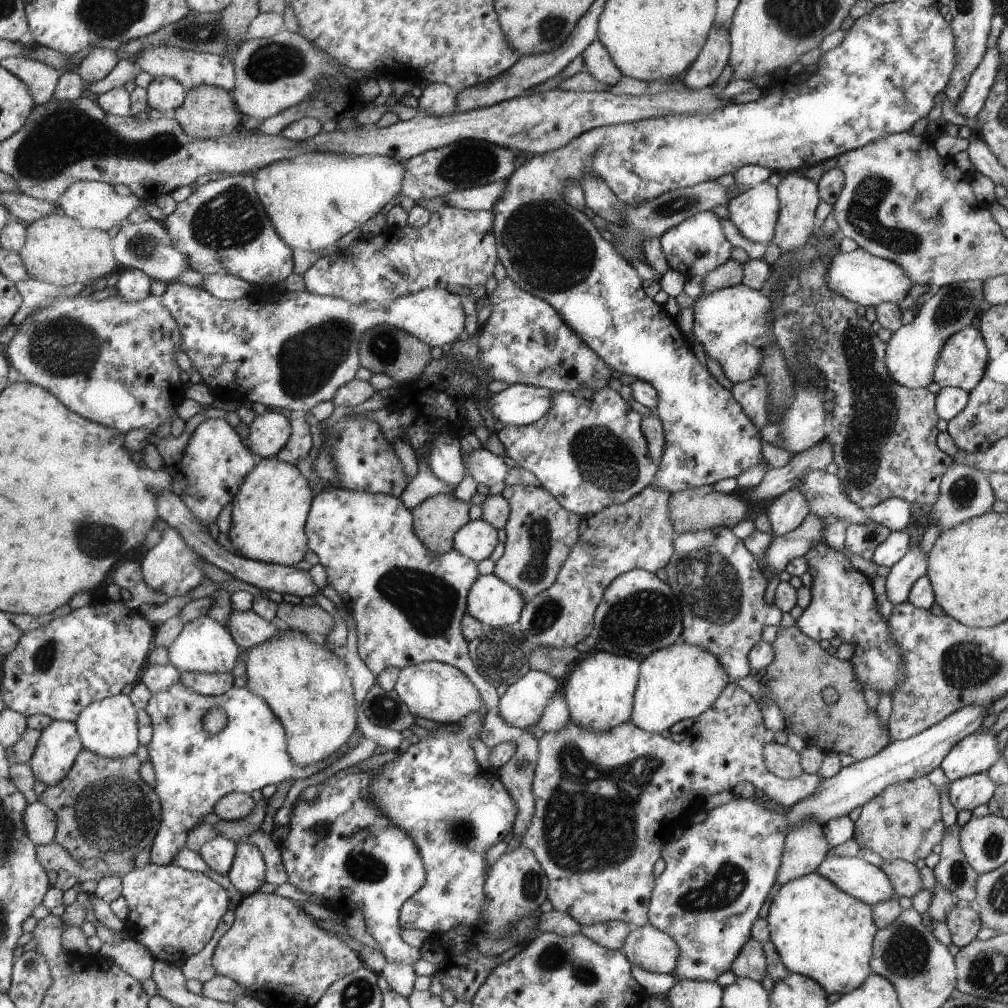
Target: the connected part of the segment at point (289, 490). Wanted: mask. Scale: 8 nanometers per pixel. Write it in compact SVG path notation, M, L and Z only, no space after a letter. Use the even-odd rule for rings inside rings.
M276 457L259 458L258 465L232 500L234 511L227 536L246 559L293 567L309 550L306 524L313 501L311 486L295 464Z

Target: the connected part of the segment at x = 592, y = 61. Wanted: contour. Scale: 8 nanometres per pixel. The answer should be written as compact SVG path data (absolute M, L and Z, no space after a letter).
M599 40L591 43L582 56L588 73L601 84L607 84L607 86L611 87L621 78L622 74L613 64L609 53Z

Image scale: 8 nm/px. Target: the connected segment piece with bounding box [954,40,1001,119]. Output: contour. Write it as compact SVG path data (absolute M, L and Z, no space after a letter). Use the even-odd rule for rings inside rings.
M996 40L995 44L985 52L984 59L981 60L980 66L973 72L968 87L965 88L964 95L955 104L954 112L961 114L965 119L973 118L983 108L987 94L993 82L995 82L999 60L1001 60L1001 52L999 52L997 46L999 44Z

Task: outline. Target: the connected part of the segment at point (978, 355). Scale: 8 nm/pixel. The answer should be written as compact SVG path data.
M975 324L961 328L956 335L949 336L947 343L941 348L936 361L932 381L939 387L956 387L969 393L983 379L988 364L988 346L983 334Z

